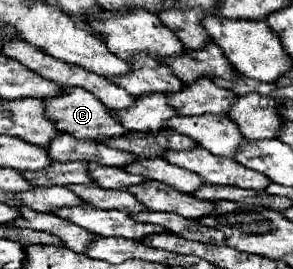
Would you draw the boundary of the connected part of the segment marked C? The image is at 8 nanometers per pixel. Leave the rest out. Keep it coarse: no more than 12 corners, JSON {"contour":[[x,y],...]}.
{"contour":[[63,88],[47,112],[63,132],[99,140],[125,134],[85,90]]}

